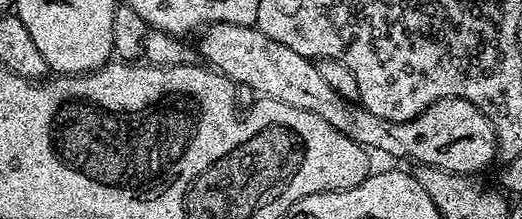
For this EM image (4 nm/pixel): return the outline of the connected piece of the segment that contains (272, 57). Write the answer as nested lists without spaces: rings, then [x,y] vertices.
[[[210,24],[199,33],[200,36],[200,56],[199,59],[205,65],[211,66],[215,71],[227,76],[233,84],[260,92],[261,97],[278,102],[286,102],[286,106],[294,106],[298,110],[306,110],[322,122],[330,122],[334,130],[346,134],[354,142],[364,145],[369,150],[377,148],[380,152],[385,152],[388,156],[397,156],[400,160],[413,160],[425,169],[439,168],[442,172],[459,172],[461,174],[480,174],[480,171],[491,162],[497,159],[498,145],[496,143],[496,127],[470,102],[466,102],[457,96],[447,96],[438,102],[434,102],[422,114],[415,116],[413,120],[406,122],[394,122],[386,118],[378,118],[370,114],[363,104],[344,100],[334,86],[326,83],[326,78],[318,74],[315,63],[309,57],[298,54],[298,50],[290,50],[290,46],[282,46],[282,42],[274,42],[266,34],[262,34],[255,26],[238,26],[237,24]]]

